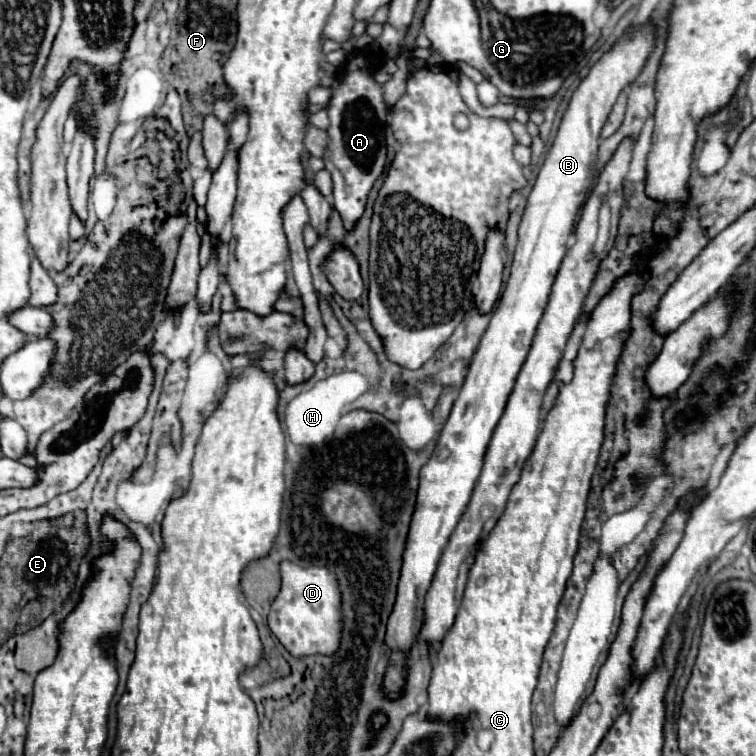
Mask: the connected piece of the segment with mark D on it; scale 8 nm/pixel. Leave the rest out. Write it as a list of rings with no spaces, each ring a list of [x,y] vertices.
[[[282,562],[282,590],[272,602],[268,628],[280,644],[296,658],[310,654],[332,654],[338,650],[342,620],[340,620],[340,590],[328,568],[302,568],[292,562]]]

